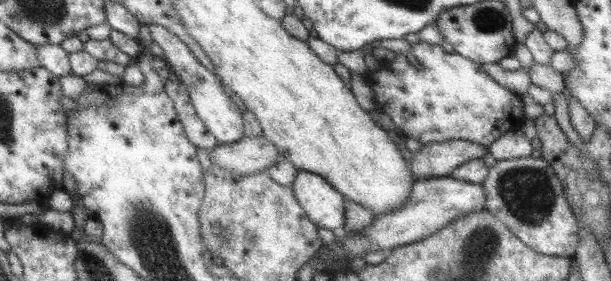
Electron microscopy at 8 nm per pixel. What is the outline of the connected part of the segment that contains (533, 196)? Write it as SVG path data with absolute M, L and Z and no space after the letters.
M522 157L497 160L481 182L486 201L484 210L495 216L528 248L541 255L572 257L578 243L578 225L563 194L563 186L554 170L542 158Z

